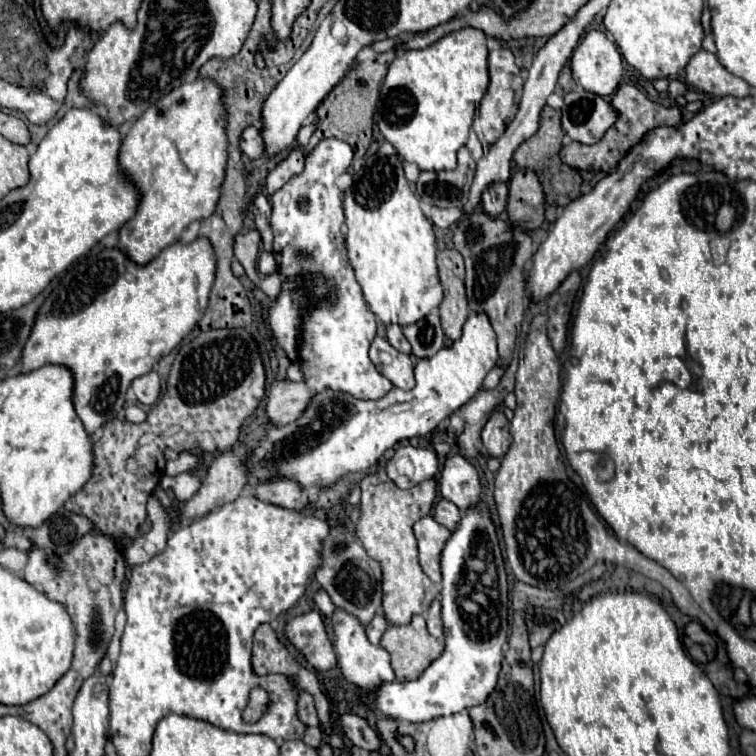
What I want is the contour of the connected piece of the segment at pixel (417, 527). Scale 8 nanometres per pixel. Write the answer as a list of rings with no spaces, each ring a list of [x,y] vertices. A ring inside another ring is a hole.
[[[428,514],[414,524],[414,536],[418,540],[422,572],[436,586],[440,586],[440,552],[444,548],[444,542],[450,536],[450,530],[446,530]]]

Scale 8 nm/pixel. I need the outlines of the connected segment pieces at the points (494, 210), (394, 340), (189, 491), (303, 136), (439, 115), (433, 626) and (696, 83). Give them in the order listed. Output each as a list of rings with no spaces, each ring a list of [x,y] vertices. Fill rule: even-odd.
[[[498,182],[498,186],[490,186],[490,190],[482,194],[482,208],[490,216],[498,216],[506,208],[506,196],[508,196],[508,184]]]
[[[394,324],[394,326],[388,328],[388,332],[386,332],[386,340],[388,340],[388,342],[390,342],[398,352],[410,354],[410,344],[408,344],[408,340],[404,338],[402,328],[400,328],[398,324]]]
[[[178,474],[178,476],[168,478],[168,482],[170,482],[170,488],[174,490],[178,502],[190,500],[200,488],[200,478],[194,474]]]
[[[314,114],[314,116],[310,118],[310,122],[308,122],[306,126],[302,126],[300,128],[298,138],[296,138],[296,140],[298,140],[298,144],[306,148],[306,146],[308,146],[308,140],[310,140],[310,136],[314,134],[314,130],[316,130],[316,128],[318,128],[318,116]]]
[[[456,30],[428,48],[396,56],[380,88],[376,124],[380,134],[420,170],[454,170],[456,152],[466,144],[476,106],[488,88],[488,46],[482,30]]]
[[[434,600],[428,608],[428,618],[426,618],[426,624],[428,624],[428,632],[432,636],[436,636],[438,640],[442,640],[442,618],[440,618],[440,602]]]
[[[700,50],[690,58],[684,68],[684,82],[700,92],[714,94],[714,96],[738,96],[744,98],[750,92],[750,86],[730,74],[714,54]]]

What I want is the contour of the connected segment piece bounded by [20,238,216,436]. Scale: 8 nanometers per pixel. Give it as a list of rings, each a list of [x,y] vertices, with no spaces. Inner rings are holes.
[[[198,238],[188,246],[180,242],[170,244],[146,266],[136,266],[118,248],[82,256],[66,270],[62,278],[54,282],[50,296],[40,306],[30,338],[26,340],[26,346],[22,350],[22,372],[32,372],[46,364],[66,366],[74,378],[74,410],[84,424],[86,434],[94,436],[94,432],[108,422],[108,412],[110,418],[112,414],[120,414],[120,410],[124,408],[126,390],[130,388],[132,380],[136,376],[148,374],[158,358],[176,348],[180,340],[202,318],[214,282],[214,270],[214,252],[206,238]],[[126,272],[130,272],[134,280],[126,280]],[[152,344],[164,346],[162,350],[158,350],[152,348]]]

